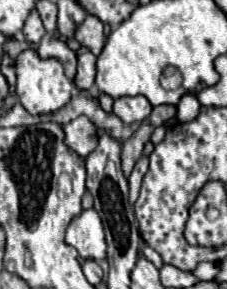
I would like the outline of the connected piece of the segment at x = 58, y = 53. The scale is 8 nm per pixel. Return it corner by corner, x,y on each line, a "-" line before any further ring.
45,33
37,47
37,53
41,59
59,59
65,67
65,75
73,81
77,69
77,55
67,47
65,41
57,39
53,33

